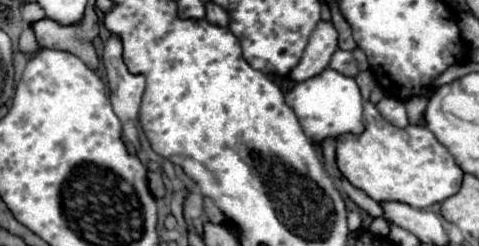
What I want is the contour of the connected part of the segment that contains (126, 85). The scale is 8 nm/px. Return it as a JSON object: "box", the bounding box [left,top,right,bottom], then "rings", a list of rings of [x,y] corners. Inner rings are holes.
{"box":[103,35,145,153],"rings":[[[111,35],[105,41],[103,63],[105,63],[105,71],[107,71],[113,111],[115,111],[115,115],[119,115],[119,119],[123,123],[123,139],[125,139],[129,151],[135,153],[139,147],[137,117],[139,117],[141,95],[145,91],[145,77],[133,75],[127,69],[125,61],[123,61],[123,43],[121,43],[119,35]]]}

